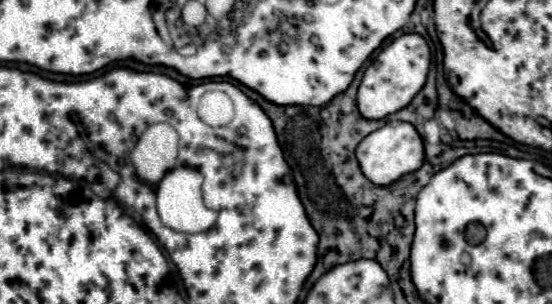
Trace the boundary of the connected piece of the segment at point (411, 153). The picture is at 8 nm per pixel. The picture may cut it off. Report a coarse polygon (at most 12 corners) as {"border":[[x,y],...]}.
{"border":[[387,122],[357,146],[361,172],[389,186],[423,164],[409,122]]}

